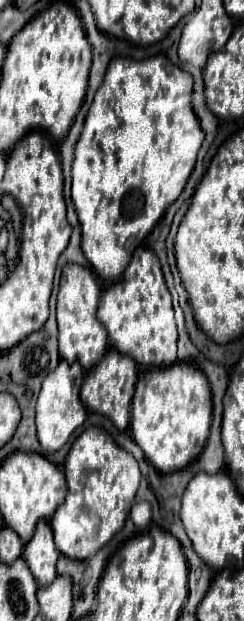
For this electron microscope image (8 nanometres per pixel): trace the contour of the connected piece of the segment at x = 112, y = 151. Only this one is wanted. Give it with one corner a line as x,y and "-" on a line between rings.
156,56
156,58
148,58
148,60
140,60
140,62
128,60
128,58
114,58
110,62
108,70
106,70
106,78
104,78
102,86
98,88
96,98
94,98
94,102
90,106
88,116
86,116
84,130
82,130
80,140
76,144
74,164
72,164
72,200
74,200
76,214
78,214
78,220
80,220
80,226
82,226
82,250
84,250
84,256
88,258
88,262
94,266
94,272
102,280
112,280
112,282
122,280
126,262
130,262
130,254
152,232
152,228
164,216
168,206
178,200
178,196
182,194
182,190
184,190
184,186
188,182
188,176
190,176
190,172
192,172
192,168
196,164
196,154
198,154
198,150
200,150
200,146
204,142
204,132
202,132
202,128
198,124
196,114
192,112
190,100
192,100
192,76
188,72
180,70
178,66
174,66
166,56

